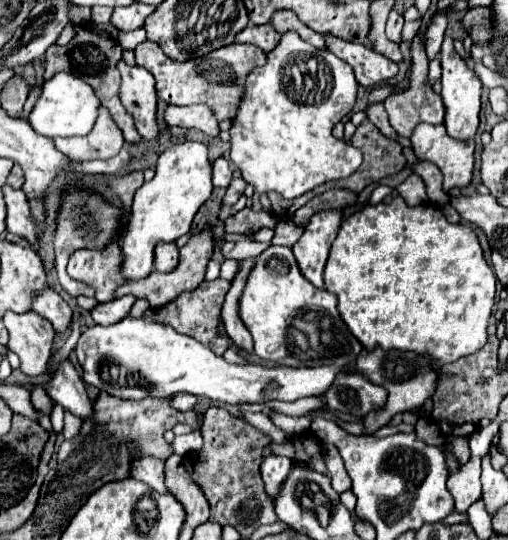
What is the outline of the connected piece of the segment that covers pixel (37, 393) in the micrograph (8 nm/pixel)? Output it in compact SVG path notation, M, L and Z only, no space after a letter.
M36 384L32 390L32 406L36 410L42 410L44 414L50 414L50 400L48 400L48 394L42 388L42 384Z

